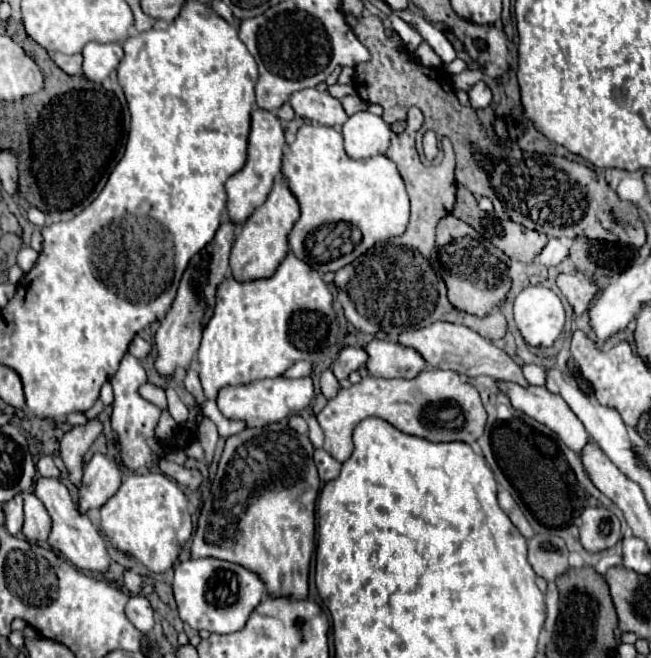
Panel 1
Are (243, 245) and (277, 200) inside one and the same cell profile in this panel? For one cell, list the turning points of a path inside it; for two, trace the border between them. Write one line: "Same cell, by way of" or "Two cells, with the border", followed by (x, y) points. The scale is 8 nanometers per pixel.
Same cell, by way of (274, 230)

